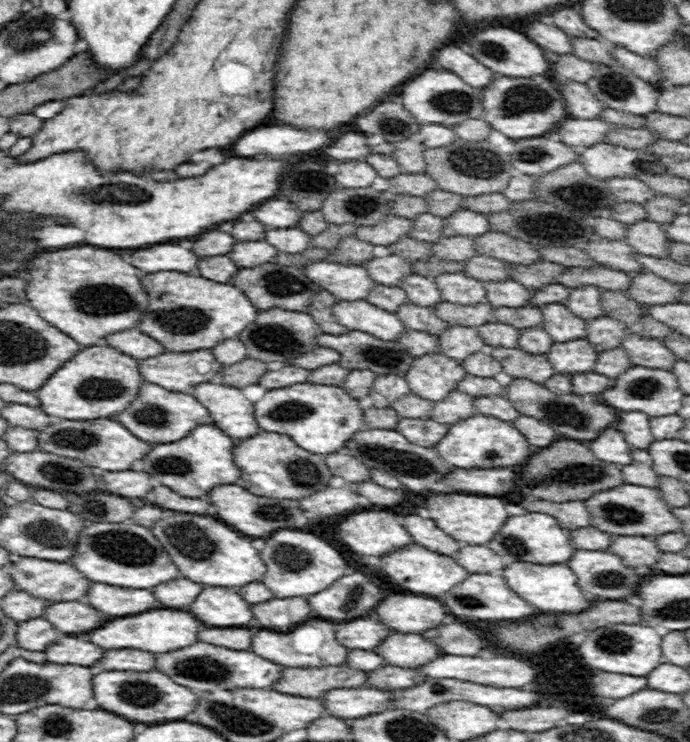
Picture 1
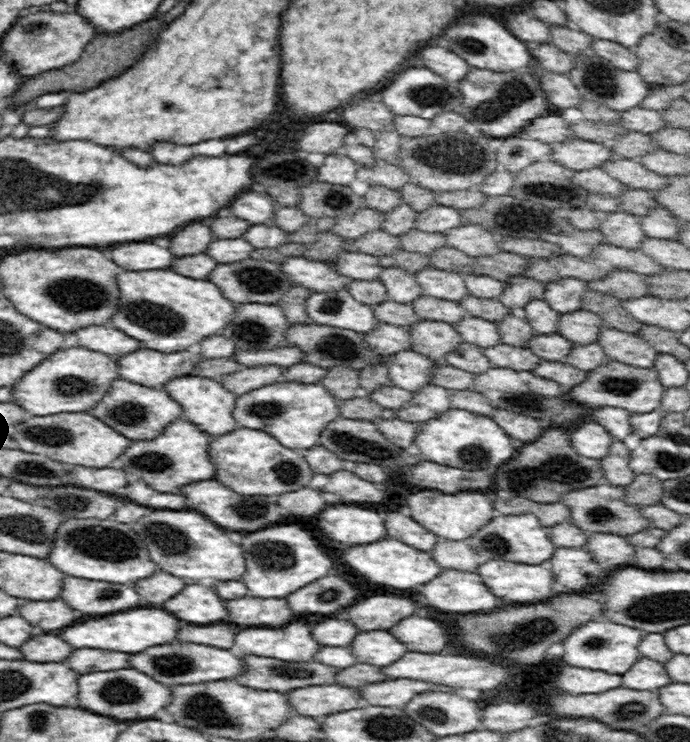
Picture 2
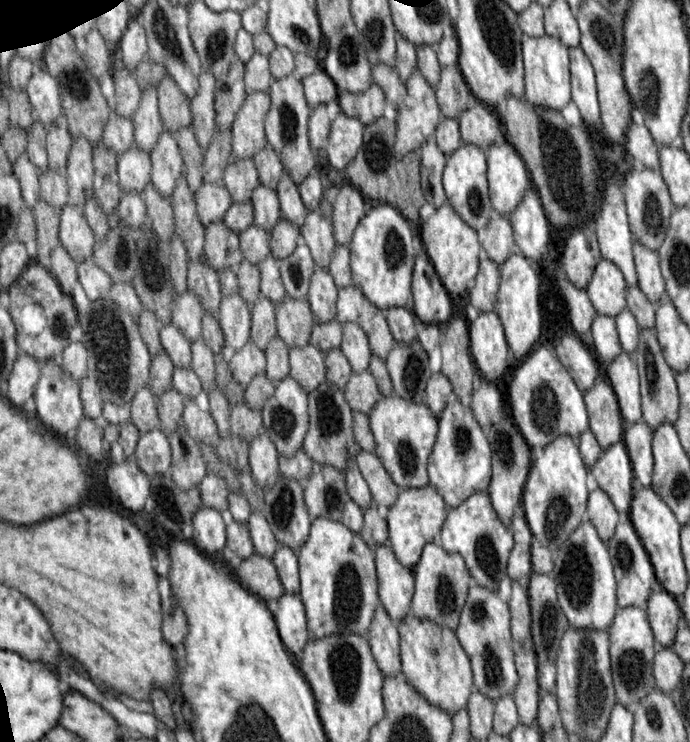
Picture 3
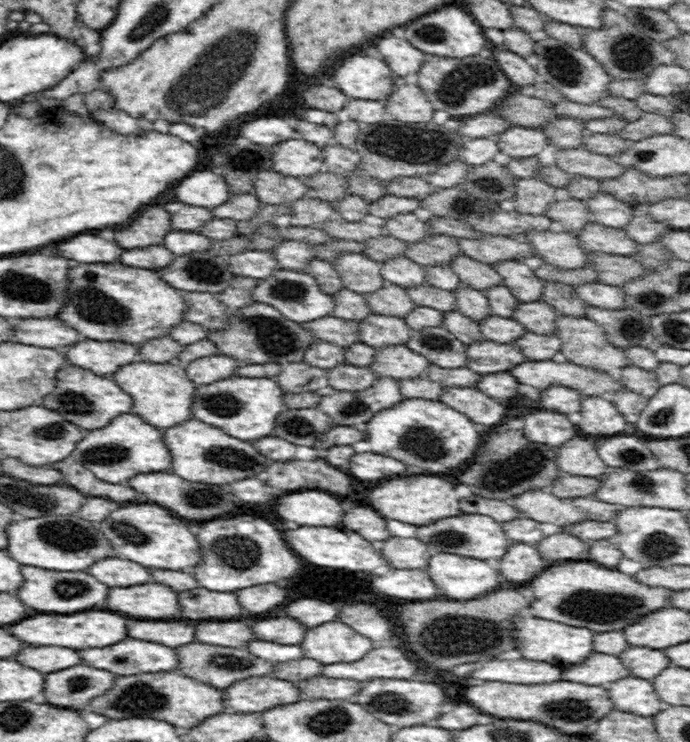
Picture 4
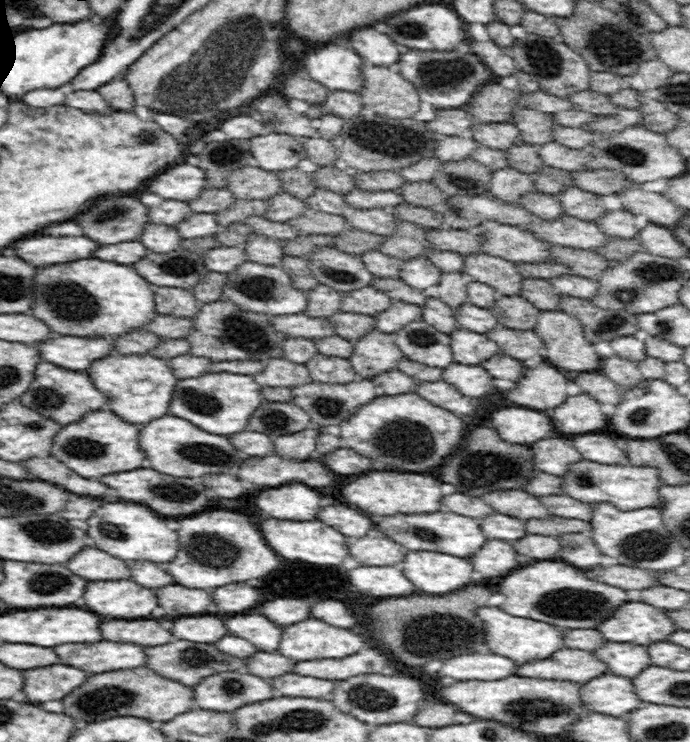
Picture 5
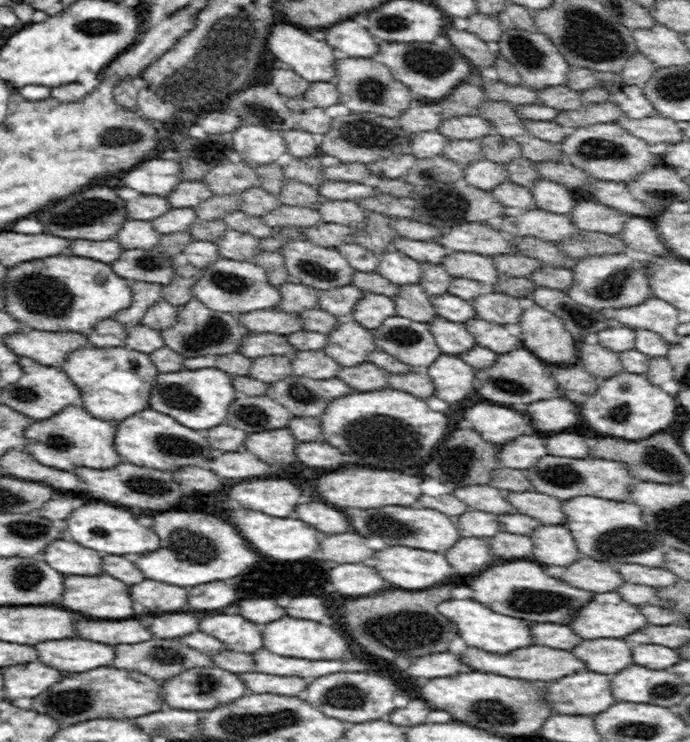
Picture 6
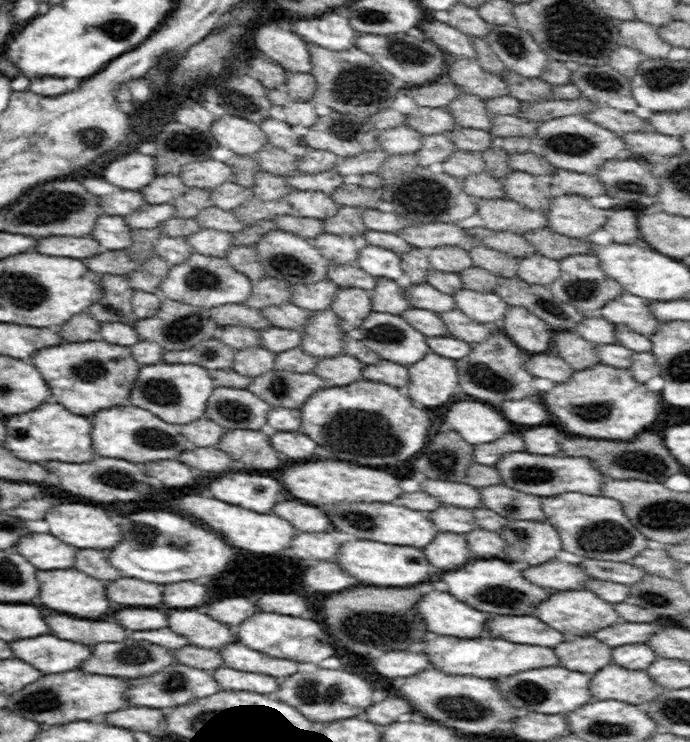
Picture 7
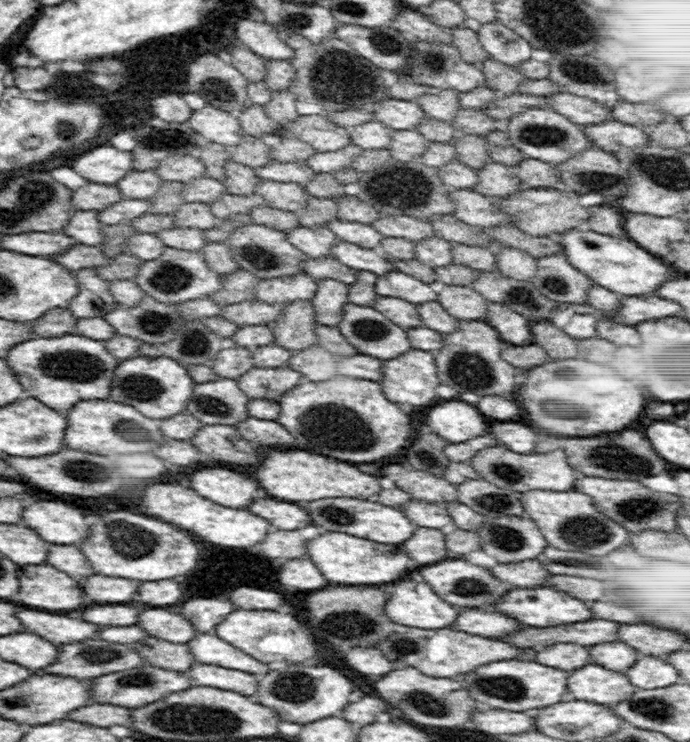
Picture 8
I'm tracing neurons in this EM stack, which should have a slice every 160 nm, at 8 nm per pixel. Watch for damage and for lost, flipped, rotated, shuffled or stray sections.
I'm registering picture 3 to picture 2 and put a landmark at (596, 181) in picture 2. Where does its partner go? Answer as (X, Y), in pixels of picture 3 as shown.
(95, 180)

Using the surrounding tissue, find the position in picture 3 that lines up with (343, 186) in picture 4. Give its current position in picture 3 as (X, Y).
(167, 422)

